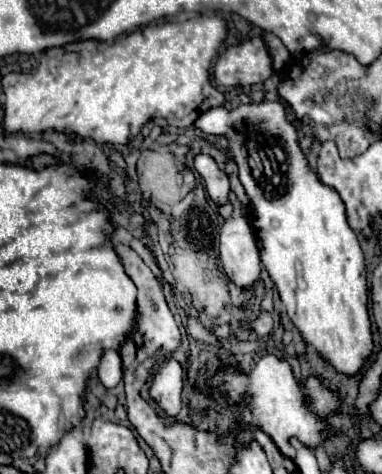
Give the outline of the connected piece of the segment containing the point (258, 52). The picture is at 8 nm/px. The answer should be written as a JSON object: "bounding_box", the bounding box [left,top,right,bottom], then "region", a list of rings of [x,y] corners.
{"bounding_box":[215,37,273,85],"region":[[[261,37],[229,47],[215,63],[217,85],[255,85],[273,73],[271,57]]]}

